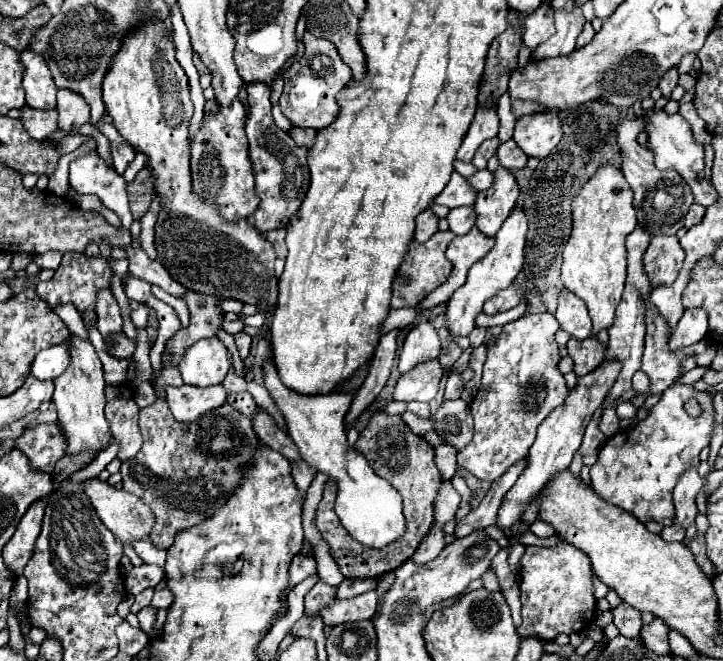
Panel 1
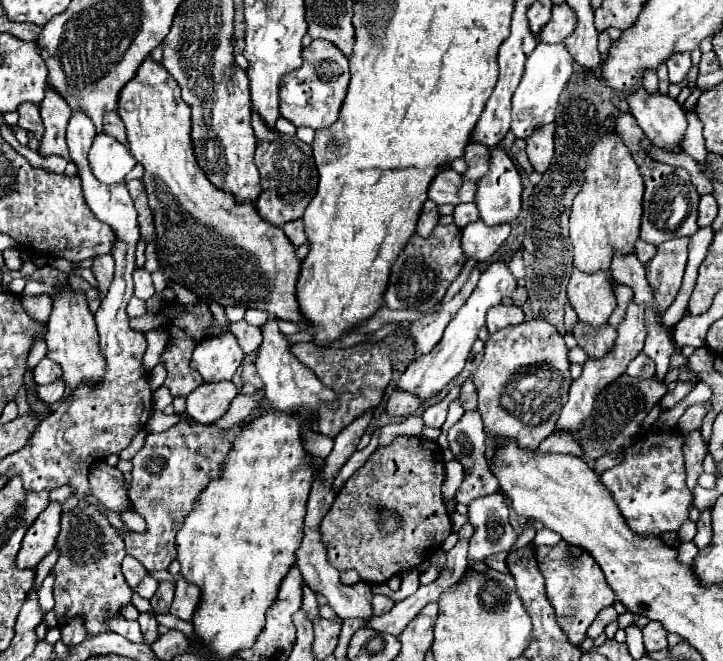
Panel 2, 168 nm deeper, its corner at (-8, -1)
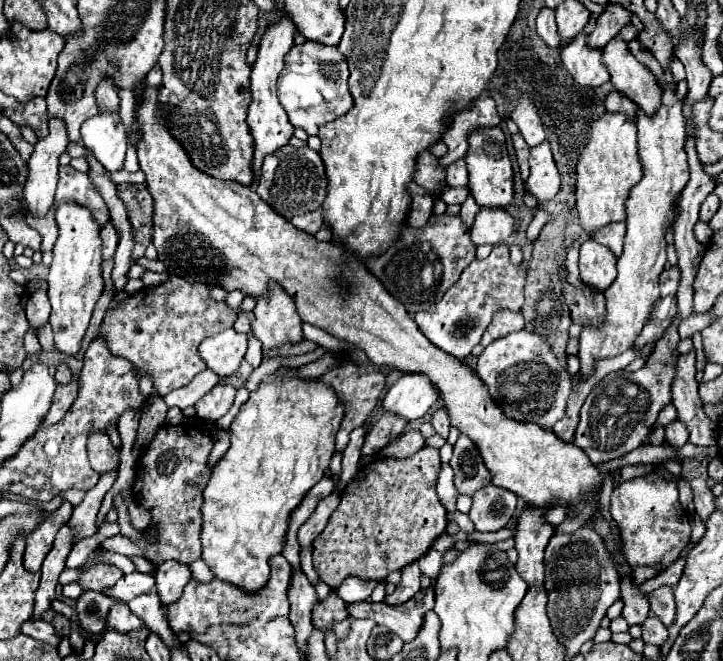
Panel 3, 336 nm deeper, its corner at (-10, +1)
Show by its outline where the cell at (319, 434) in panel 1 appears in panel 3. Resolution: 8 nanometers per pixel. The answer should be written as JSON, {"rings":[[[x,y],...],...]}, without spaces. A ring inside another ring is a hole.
{"rings":[[[271,285],[271,293],[261,297],[253,309],[253,333],[263,343],[263,349],[277,349],[285,343],[301,343],[301,319],[295,311],[295,303],[279,285]]]}

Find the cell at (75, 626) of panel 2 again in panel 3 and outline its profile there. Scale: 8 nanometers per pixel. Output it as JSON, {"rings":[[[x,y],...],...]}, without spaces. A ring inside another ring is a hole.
{"rings":[[[85,591],[77,599],[77,615],[79,615],[79,623],[83,631],[89,635],[101,633],[108,610],[117,602],[119,602],[118,599],[108,597],[103,593]]]}

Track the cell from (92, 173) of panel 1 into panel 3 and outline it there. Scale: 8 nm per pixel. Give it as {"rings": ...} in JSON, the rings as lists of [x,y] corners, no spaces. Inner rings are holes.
{"rings":[[[99,113],[87,119],[81,127],[81,141],[109,173],[123,169],[127,145],[119,113]]]}

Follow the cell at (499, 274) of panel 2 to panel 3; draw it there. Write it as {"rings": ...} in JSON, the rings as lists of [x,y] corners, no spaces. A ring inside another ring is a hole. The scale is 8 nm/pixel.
{"rings":[[[405,373],[393,383],[383,399],[389,413],[401,415],[407,421],[423,417],[439,401],[439,389],[423,373]]]}

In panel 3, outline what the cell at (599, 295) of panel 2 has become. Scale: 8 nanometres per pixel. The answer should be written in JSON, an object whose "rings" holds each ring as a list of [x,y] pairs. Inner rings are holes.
{"rings":[[[587,239],[581,245],[579,251],[579,271],[581,271],[581,281],[595,289],[595,291],[605,291],[617,277],[617,269],[615,269],[615,255],[609,249],[603,249],[603,245],[599,245],[593,239]]]}

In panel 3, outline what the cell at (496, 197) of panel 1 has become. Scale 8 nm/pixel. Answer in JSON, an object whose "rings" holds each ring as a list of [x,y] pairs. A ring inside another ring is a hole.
{"rings":[[[499,127],[477,129],[469,137],[467,151],[467,169],[469,169],[469,189],[479,207],[505,209],[513,203],[513,167],[505,147],[505,137]]]}

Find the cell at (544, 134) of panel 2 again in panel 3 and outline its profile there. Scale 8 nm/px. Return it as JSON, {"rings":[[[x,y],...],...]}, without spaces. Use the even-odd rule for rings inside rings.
{"rings":[[[543,141],[541,145],[531,149],[529,163],[531,163],[531,175],[525,181],[527,191],[533,193],[539,201],[553,199],[555,193],[559,191],[561,177],[559,177],[559,171],[555,167],[551,147],[547,141]]]}

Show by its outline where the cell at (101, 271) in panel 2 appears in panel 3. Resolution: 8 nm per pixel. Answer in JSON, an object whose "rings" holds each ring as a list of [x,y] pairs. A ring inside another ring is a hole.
{"rings":[[[107,223],[101,229],[101,239],[103,239],[103,261],[107,261],[109,257],[115,255],[115,249],[117,249],[117,237],[115,237],[115,229],[111,223]]]}

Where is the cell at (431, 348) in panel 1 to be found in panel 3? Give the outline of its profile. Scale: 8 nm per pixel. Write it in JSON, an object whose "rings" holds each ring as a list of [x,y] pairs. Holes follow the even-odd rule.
{"rings":[[[497,245],[487,259],[471,261],[461,273],[459,281],[443,295],[443,299],[435,303],[431,311],[415,313],[413,321],[433,345],[457,359],[465,359],[471,349],[481,341],[495,309],[507,307],[519,311],[523,307],[523,285],[525,267],[513,267],[509,261],[509,247]]]}

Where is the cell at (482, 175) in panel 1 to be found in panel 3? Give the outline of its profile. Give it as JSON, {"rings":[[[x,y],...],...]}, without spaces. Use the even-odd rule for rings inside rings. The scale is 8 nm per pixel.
{"rings":[[[447,187],[443,193],[441,193],[441,199],[447,203],[447,205],[461,205],[469,195],[469,187]]]}

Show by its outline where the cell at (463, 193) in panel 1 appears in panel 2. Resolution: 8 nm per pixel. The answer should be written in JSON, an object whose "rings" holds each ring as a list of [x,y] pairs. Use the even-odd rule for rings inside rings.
{"rings":[[[443,169],[437,173],[437,177],[431,181],[429,185],[429,199],[435,201],[437,205],[443,205],[443,203],[451,203],[451,205],[459,205],[459,197],[457,197],[457,191],[461,187],[461,175],[455,173],[453,169]]]}

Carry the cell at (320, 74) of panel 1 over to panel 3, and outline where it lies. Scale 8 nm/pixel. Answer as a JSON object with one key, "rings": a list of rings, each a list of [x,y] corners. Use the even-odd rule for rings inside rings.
{"rings":[[[317,41],[293,45],[285,57],[283,75],[277,81],[279,101],[287,111],[293,127],[301,127],[309,135],[317,135],[319,127],[345,115],[353,105],[351,93],[347,89],[347,79],[349,79],[347,61],[337,51],[337,47],[321,45]]]}

